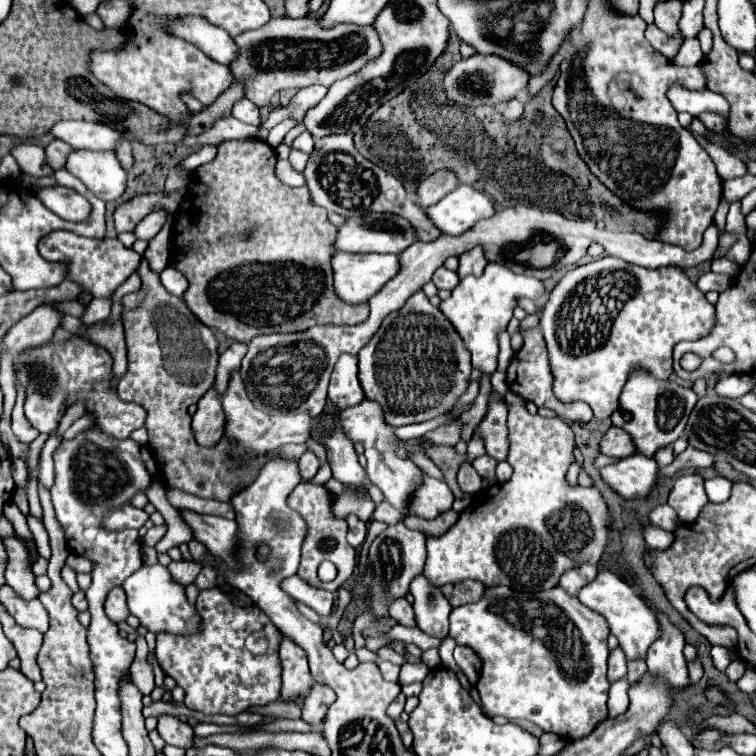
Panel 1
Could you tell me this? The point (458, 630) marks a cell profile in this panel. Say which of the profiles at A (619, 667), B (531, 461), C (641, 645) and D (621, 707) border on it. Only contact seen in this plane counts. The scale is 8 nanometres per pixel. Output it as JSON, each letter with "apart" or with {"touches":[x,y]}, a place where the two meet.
{"A":{"touches":[607,668]},"B":{"touches":[522,593]},"C":{"touches":[596,612]},"D":{"touches":[607,700]}}

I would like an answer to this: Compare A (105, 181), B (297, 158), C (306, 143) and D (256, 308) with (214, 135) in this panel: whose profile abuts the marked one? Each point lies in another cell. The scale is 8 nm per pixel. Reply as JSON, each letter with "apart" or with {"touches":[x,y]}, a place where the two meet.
{"A":"apart","B":"apart","C":"apart","D":{"touches":[237,140]}}

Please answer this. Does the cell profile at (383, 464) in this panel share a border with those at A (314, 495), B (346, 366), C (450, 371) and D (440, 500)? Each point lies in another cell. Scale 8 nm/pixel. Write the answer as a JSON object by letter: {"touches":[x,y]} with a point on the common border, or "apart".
{"A":"apart","B":{"touches":[353,405]},"C":{"touches":[382,410]},"D":{"touches":[412,493]}}

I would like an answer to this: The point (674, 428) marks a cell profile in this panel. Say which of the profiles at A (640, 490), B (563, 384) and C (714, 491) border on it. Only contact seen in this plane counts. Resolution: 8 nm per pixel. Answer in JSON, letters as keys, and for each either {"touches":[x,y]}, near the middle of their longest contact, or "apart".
{"A":{"touches":[644,454]},"B":{"touches":[626,381]},"C":"apart"}

